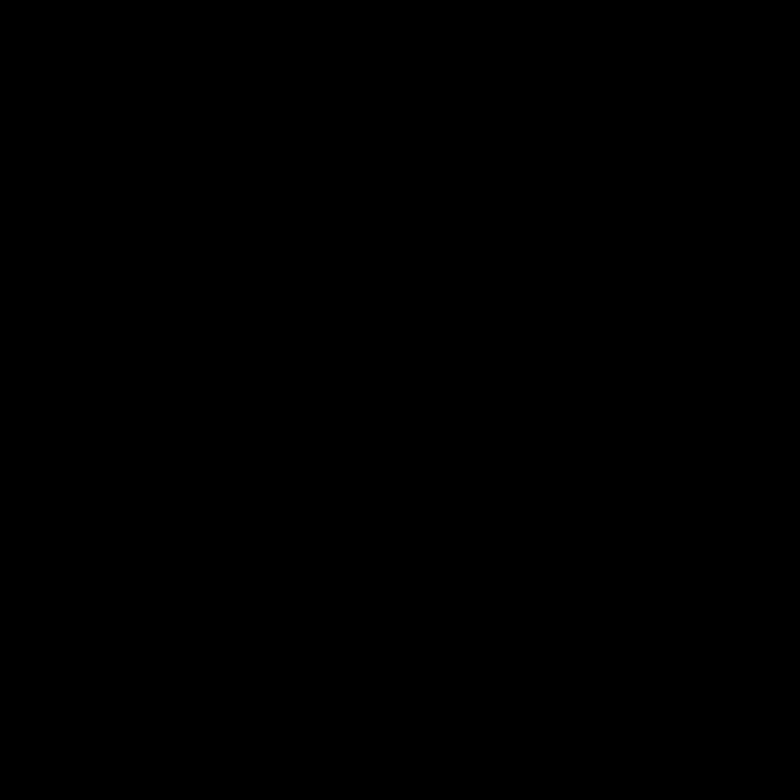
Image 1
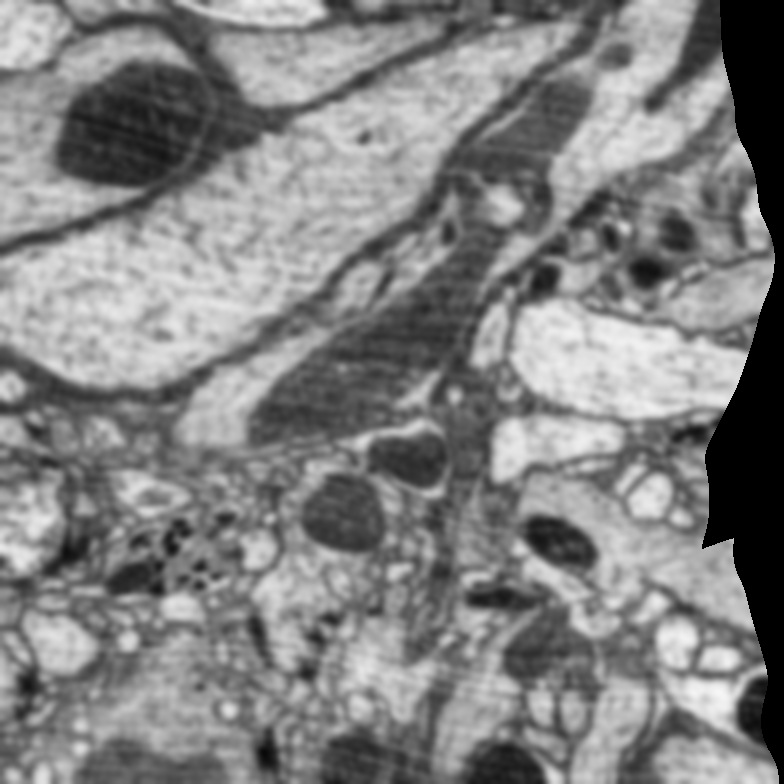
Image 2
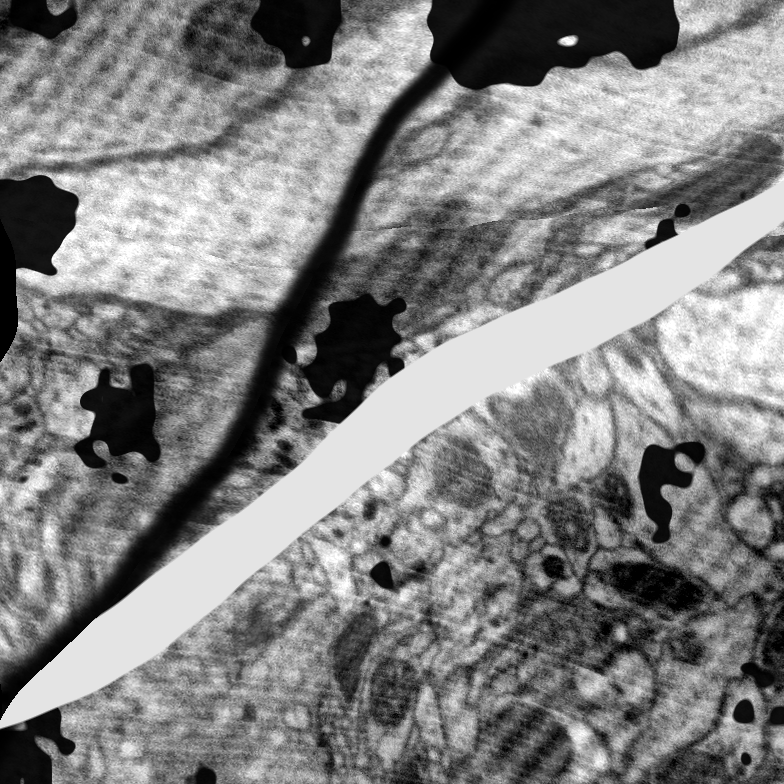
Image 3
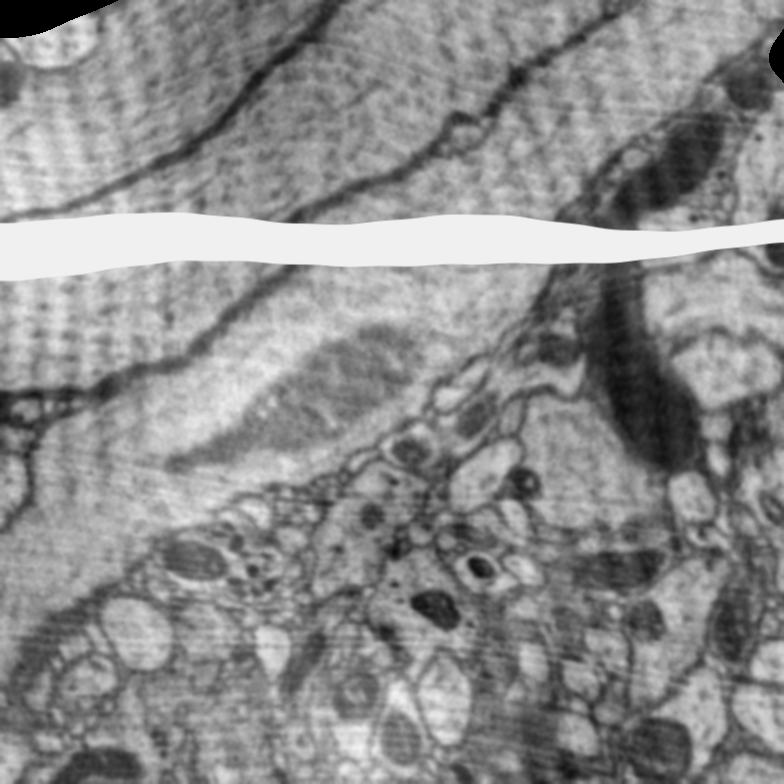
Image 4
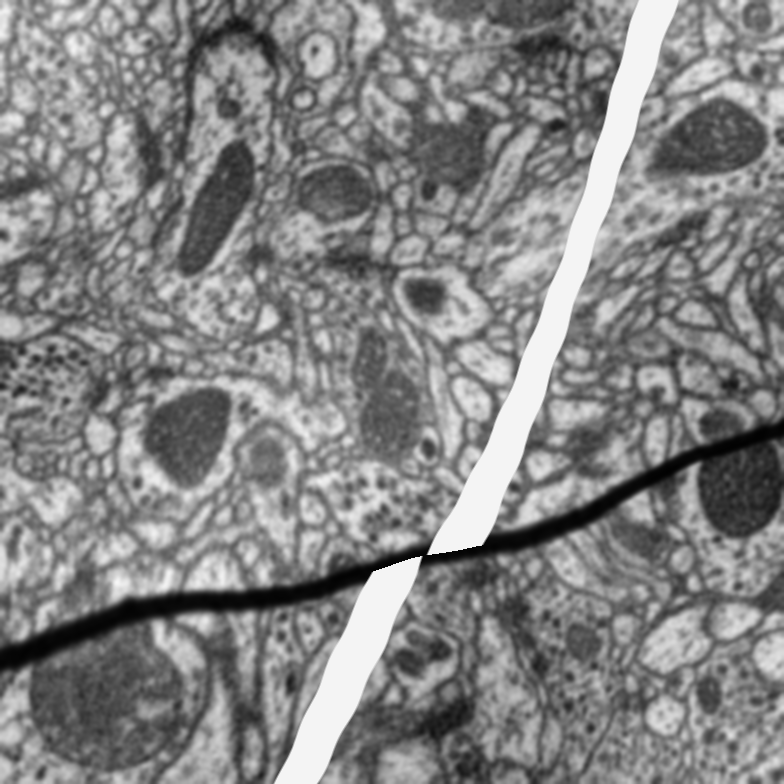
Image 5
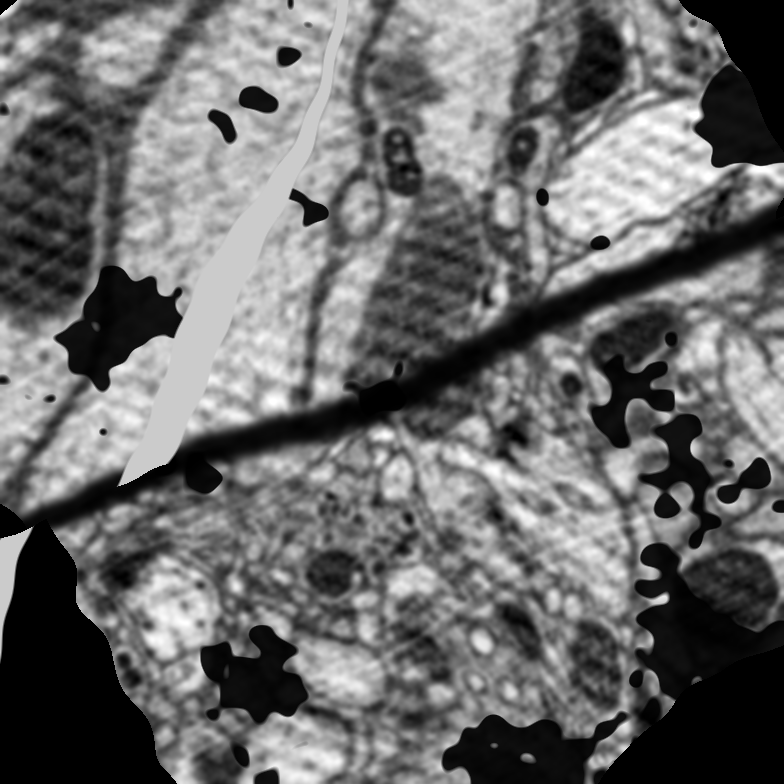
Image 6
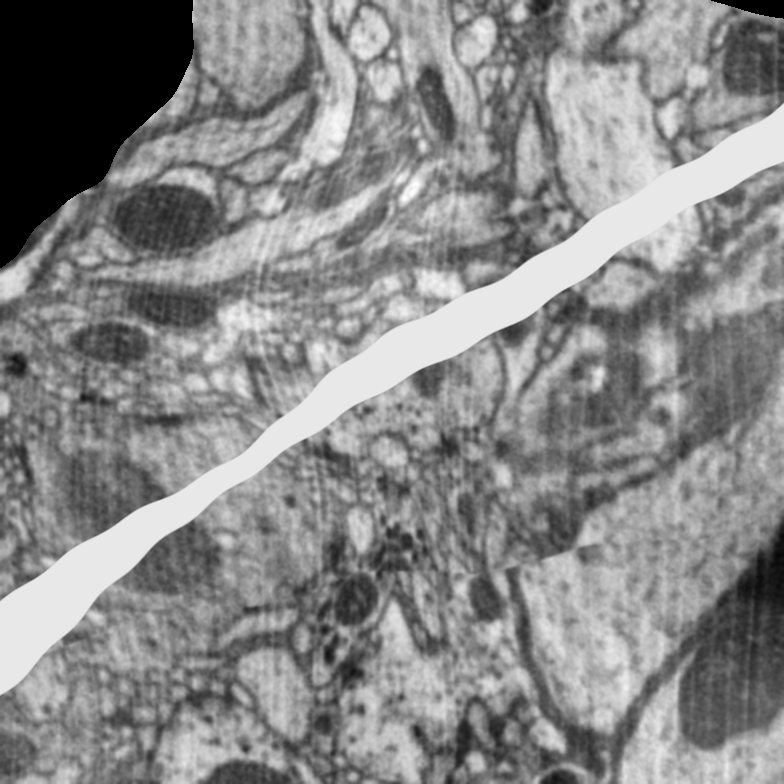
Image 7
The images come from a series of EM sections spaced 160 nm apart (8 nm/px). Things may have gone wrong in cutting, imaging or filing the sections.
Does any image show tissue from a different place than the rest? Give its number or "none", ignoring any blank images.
5

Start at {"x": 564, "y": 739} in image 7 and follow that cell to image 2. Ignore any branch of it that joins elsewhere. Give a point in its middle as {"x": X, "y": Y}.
{"x": 9, "y": 386}

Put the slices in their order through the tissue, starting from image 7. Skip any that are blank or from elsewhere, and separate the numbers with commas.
7, 2, 6, 3, 4

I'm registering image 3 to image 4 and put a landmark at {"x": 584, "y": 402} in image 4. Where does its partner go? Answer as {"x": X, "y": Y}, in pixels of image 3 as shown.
{"x": 654, "y": 414}

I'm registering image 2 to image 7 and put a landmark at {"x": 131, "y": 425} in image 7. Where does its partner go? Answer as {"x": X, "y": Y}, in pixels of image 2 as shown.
{"x": 255, "y": 755}

